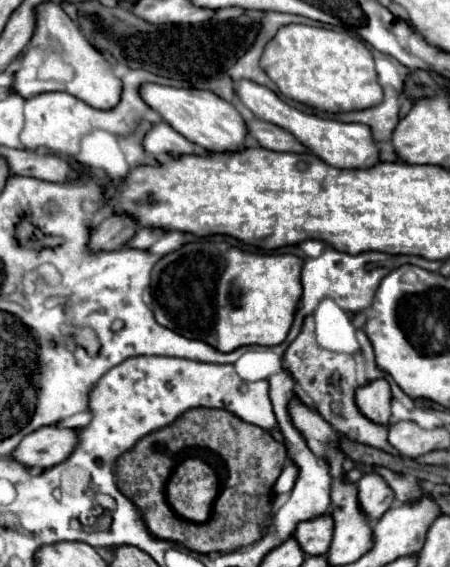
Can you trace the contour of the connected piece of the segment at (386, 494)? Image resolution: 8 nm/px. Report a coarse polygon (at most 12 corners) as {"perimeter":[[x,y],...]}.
{"perimeter":[[377,473],[363,475],[357,499],[375,521],[391,507],[393,491]]}

